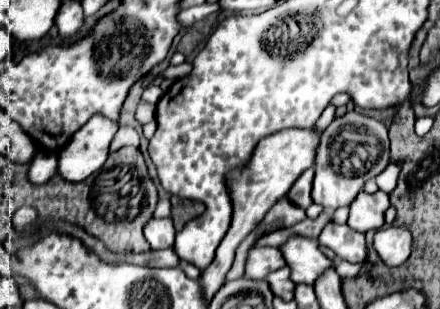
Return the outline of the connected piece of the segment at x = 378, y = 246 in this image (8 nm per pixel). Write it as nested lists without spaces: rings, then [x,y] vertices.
[[[405,226],[379,228],[373,246],[387,266],[399,266],[411,254],[411,232]]]

